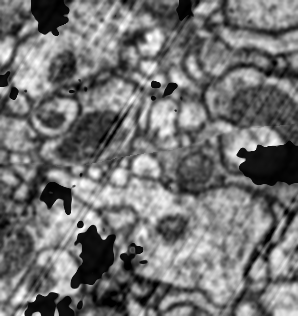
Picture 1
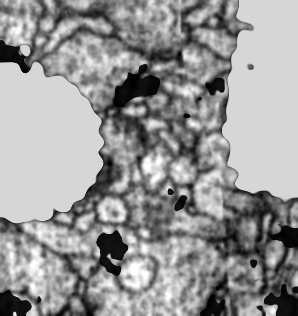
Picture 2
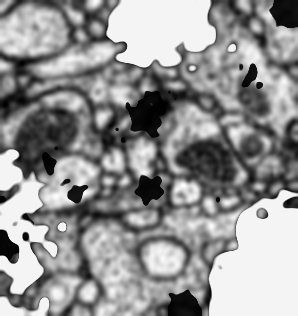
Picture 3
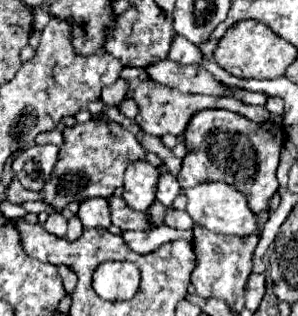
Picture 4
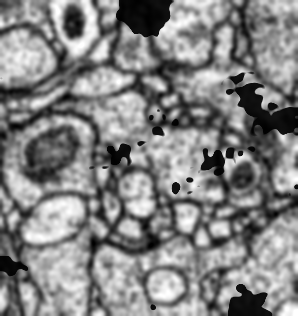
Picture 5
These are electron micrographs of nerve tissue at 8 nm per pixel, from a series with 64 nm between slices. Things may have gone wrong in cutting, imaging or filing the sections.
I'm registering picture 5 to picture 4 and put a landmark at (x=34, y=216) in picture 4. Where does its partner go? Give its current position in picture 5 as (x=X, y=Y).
(x=246, y=218)

